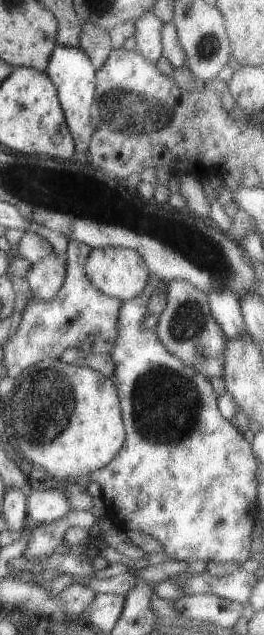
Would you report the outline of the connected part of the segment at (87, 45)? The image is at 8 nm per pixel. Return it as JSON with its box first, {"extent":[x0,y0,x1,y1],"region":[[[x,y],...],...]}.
{"extent":[79,19,113,71],"region":[[[83,19],[80,23],[81,36],[79,36],[79,47],[85,50],[85,54],[89,56],[89,60],[91,60],[97,71],[105,64],[105,60],[107,60],[109,53],[113,50],[110,33],[97,28],[97,26],[87,20]]]}

